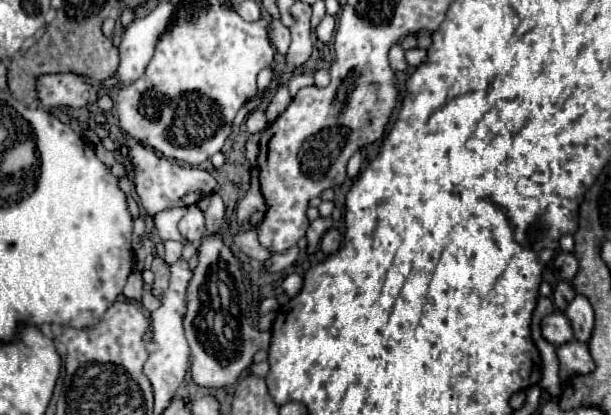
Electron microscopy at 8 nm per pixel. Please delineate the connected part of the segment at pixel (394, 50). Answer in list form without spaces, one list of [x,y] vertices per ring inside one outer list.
[[[395,43],[389,51],[389,65],[395,69],[395,71],[405,71],[407,69],[407,61],[403,57],[403,47],[399,43]]]

